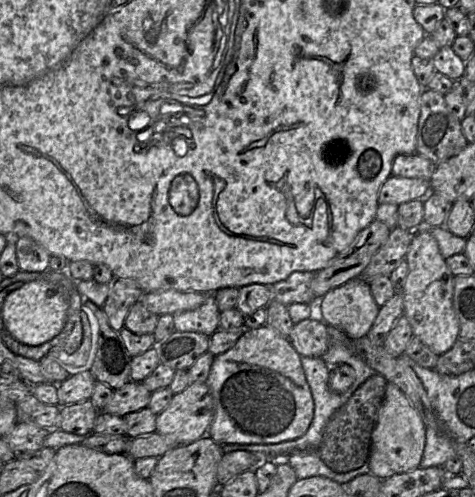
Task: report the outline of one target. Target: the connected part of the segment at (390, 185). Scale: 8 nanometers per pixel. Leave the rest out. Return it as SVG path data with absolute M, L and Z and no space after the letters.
M391 175L379 190L378 202L400 205L419 199L429 192L432 192L430 180Z

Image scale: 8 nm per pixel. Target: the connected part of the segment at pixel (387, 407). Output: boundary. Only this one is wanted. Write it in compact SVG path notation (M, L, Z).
M387 382L386 394L372 433L368 465L370 474L381 480L410 472L420 467L426 444L426 425L406 395L393 383Z

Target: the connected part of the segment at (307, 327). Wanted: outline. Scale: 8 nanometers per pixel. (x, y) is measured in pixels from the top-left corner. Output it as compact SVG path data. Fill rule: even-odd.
M303 320L294 325L289 341L301 357L322 358L329 349L327 328L322 320Z

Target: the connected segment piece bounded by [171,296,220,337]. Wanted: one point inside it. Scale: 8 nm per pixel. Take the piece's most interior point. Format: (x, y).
(205, 319)

